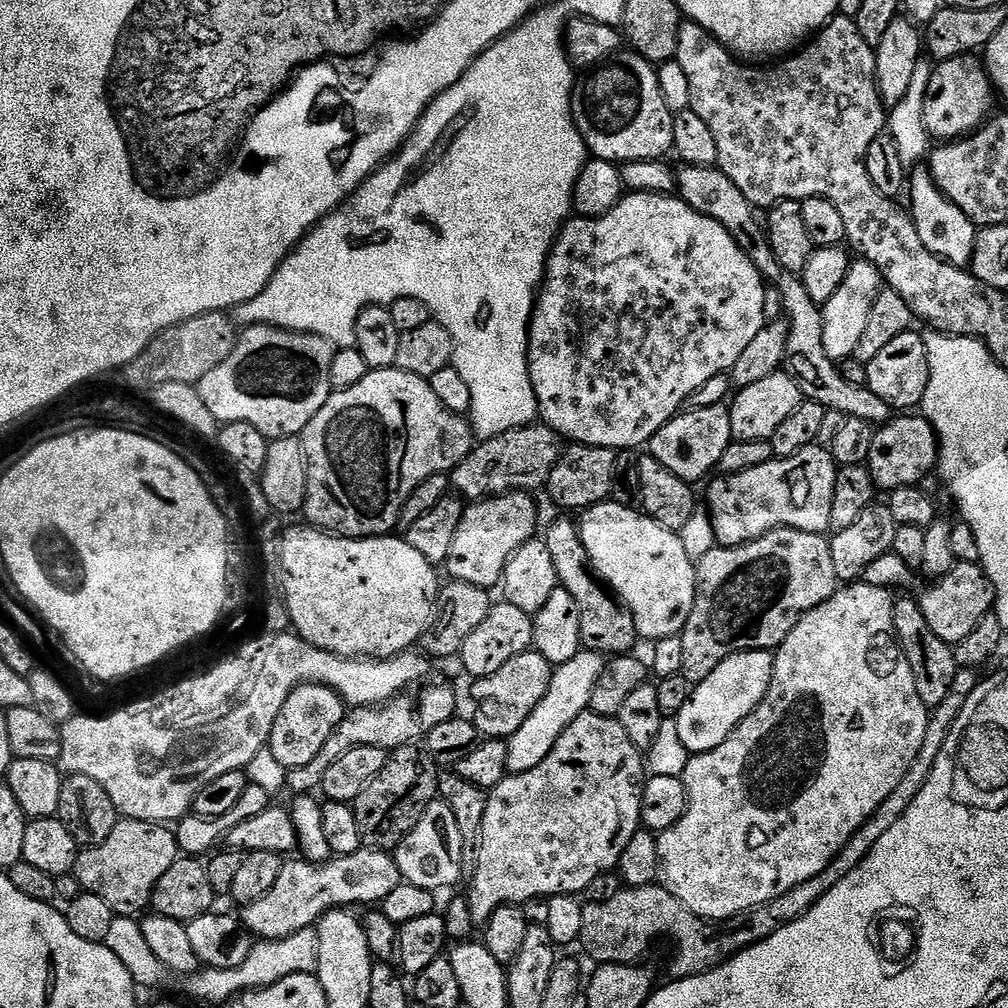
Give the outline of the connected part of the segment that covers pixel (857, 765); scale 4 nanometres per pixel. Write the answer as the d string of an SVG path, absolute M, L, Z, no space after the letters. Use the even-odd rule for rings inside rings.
M852 582L822 602L822 606L810 610L801 618L798 626L790 630L780 647L775 649L772 681L766 690L766 698L762 698L760 705L728 735L722 746L714 746L714 750L709 752L689 755L682 777L688 795L688 809L678 822L674 822L674 826L670 826L670 830L659 833L656 845L660 859L659 879L663 888L674 894L682 906L686 906L700 919L719 922L741 916L752 908L778 898L778 894L786 894L786 890L794 890L794 886L814 878L814 874L822 874L822 870L830 866L842 846L846 846L846 842L850 842L855 832L871 818L874 810L878 810L878 806L882 806L882 802L894 794L898 782L902 782L906 770L910 770L910 762L918 758L918 750L922 750L922 738L926 738L930 710L922 698L918 698L918 690L914 690L914 670L910 670L910 662L896 642L893 603L894 596L889 589Z

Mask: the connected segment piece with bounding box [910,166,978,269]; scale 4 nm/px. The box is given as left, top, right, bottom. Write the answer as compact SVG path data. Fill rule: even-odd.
M917 167L911 173L910 192L911 188L912 208L910 207L910 215L918 230L918 238L922 238L922 246L926 246L926 250L930 250L930 254L934 254L938 259L967 269L971 265L974 254L977 225L973 224L970 218L966 218L966 214L962 214L962 210L958 210L958 206L954 206L944 197L927 167Z

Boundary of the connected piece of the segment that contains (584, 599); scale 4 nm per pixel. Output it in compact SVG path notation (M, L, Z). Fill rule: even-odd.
M556 520L546 533L550 558L554 558L554 570L559 587L565 588L578 602L578 618L580 619L580 642L587 651L598 652L605 658L622 656L633 651L638 643L634 618L619 599L594 575L586 554L586 546L582 546L580 529L577 521Z

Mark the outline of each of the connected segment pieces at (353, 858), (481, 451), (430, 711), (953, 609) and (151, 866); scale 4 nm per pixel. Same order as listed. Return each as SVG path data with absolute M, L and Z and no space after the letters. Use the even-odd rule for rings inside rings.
M361 848L349 856L338 856L323 862L303 858L284 860L278 882L258 902L243 905L242 923L253 937L281 940L298 930L313 927L325 912L344 910L348 904L376 906L402 883L395 855L388 850Z
M533 422L525 428L506 430L506 434L498 434L481 439L472 447L470 454L458 462L458 466L450 474L450 488L455 495L468 502L489 500L492 496L505 496L508 492L527 492L536 494L543 489L550 478L550 470L558 462L562 451L562 438L552 428L543 422Z
M429 683L420 701L415 704L408 694L392 697L385 704L377 704L371 708L352 708L345 715L344 721L337 726L334 734L326 738L322 750L307 764L298 766L287 773L287 791L296 796L306 796L315 793L320 787L326 770L330 770L330 762L338 762L346 750L358 746L378 746L379 748L401 748L407 744L416 744L427 732L434 730L434 726L453 719L456 712L456 692L448 684Z
M956 563L941 580L929 583L929 588L921 596L918 603L922 614L926 614L926 622L930 622L930 630L942 638L942 642L956 645L962 642L982 622L984 616L993 611L996 602L996 591L979 564Z
M120 818L102 846L83 849L77 855L74 875L83 891L98 894L98 898L102 898L102 902L106 902L117 916L136 918L151 905L152 891L154 886L158 886L158 878L174 866L180 855L176 833L171 827L151 824L149 820Z

